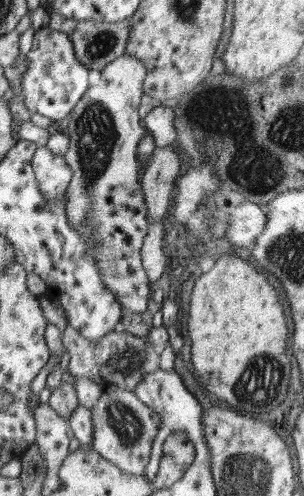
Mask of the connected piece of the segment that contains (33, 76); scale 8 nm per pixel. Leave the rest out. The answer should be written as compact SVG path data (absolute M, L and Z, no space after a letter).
M42 27L35 32L32 48L23 58L27 58L27 69L21 76L21 96L26 108L50 121L66 122L89 87L89 68L76 58L72 37L60 29Z

